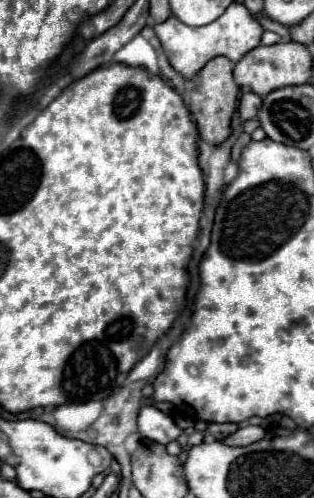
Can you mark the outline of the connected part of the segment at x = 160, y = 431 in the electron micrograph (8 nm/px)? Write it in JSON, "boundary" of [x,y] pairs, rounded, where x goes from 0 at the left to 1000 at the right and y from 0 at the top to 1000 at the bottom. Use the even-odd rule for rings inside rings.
{"boundary":[[[452,817],[439,829],[439,865],[459,882],[478,882],[510,894],[535,894],[580,873],[580,861],[554,841],[516,829],[503,817]]]}

